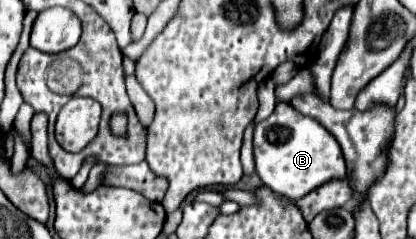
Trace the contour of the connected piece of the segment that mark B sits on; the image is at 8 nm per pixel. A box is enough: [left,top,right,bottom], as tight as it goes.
[254,103,346,199]

